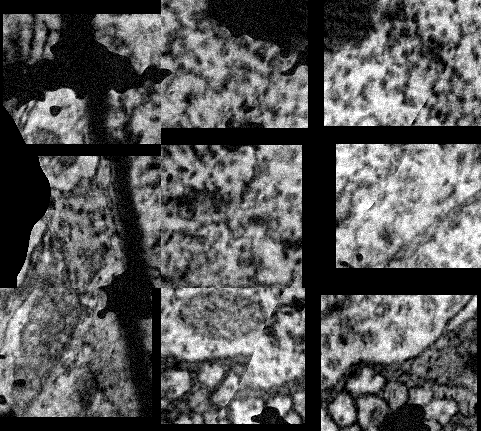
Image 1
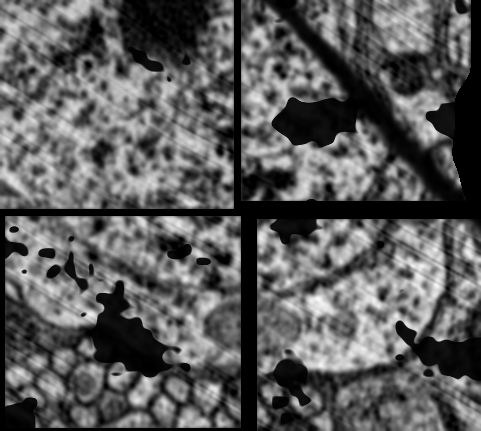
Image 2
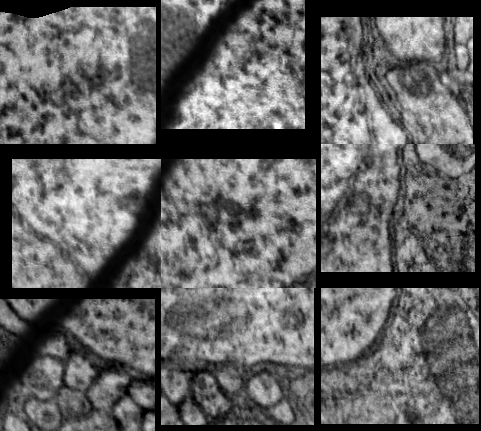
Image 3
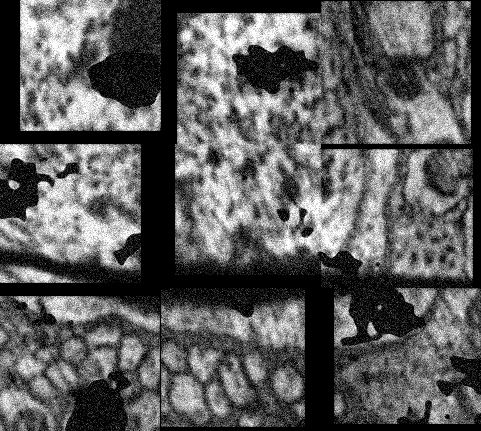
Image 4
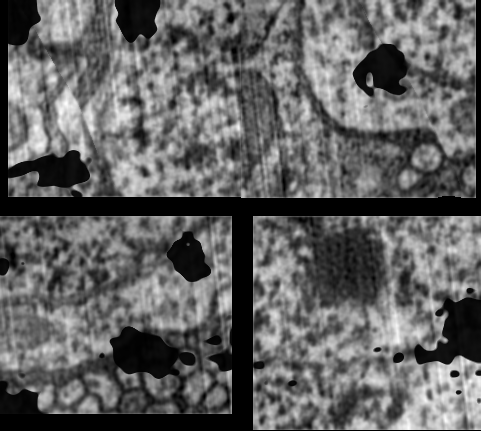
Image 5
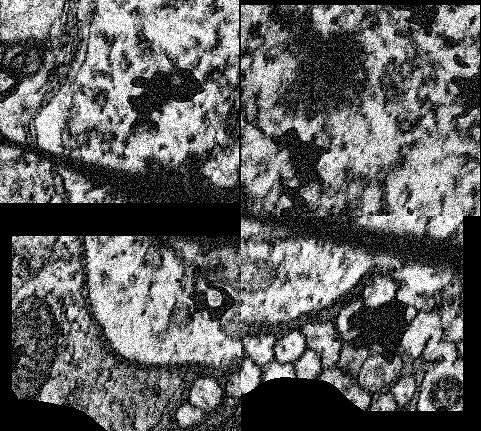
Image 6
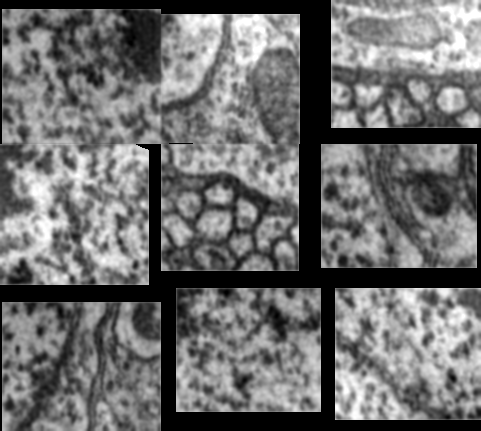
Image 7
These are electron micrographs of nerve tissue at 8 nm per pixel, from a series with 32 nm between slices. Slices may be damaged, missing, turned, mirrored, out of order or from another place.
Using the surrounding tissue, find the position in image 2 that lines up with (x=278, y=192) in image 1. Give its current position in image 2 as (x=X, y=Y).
(x=179, y=189)

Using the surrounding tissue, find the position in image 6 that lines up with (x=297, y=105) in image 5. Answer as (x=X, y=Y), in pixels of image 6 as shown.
(x=79, y=331)

